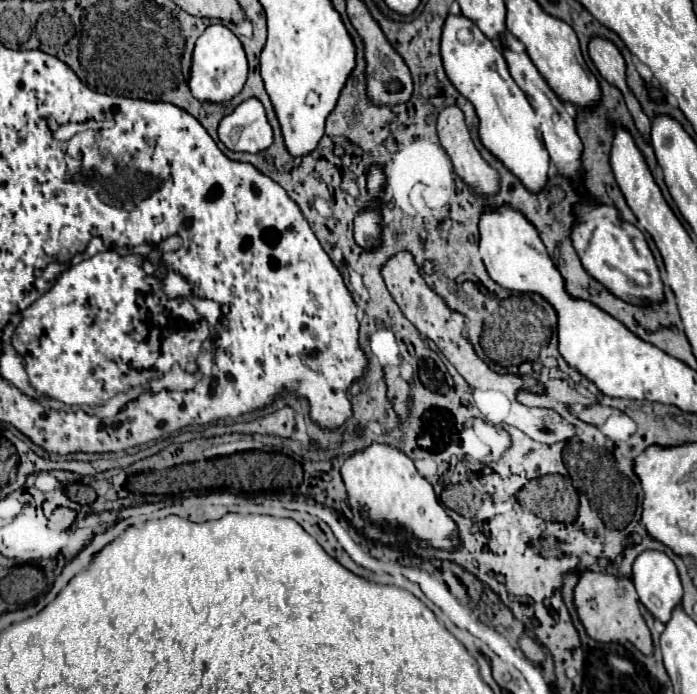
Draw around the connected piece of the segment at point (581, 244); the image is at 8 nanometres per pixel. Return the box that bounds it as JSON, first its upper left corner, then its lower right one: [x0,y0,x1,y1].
[572,205,662,303]

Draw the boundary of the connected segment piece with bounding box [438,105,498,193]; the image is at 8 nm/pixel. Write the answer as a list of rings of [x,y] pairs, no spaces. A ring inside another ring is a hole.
[[[444,107],[438,113],[438,137],[444,151],[454,163],[454,171],[468,185],[480,193],[498,191],[498,173],[482,159],[474,147],[460,107]]]

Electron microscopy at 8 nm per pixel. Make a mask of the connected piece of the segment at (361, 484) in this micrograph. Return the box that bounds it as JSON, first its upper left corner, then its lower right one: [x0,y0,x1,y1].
[342,443,460,551]

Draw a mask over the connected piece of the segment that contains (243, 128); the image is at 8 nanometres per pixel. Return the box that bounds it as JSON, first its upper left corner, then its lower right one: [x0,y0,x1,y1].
[218,97,274,153]

